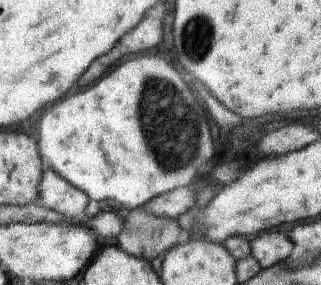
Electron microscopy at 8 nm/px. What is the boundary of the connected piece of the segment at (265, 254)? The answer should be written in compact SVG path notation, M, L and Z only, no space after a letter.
M259 233L251 238L250 256L258 260L261 269L270 269L285 262L294 248L290 238L282 233Z

